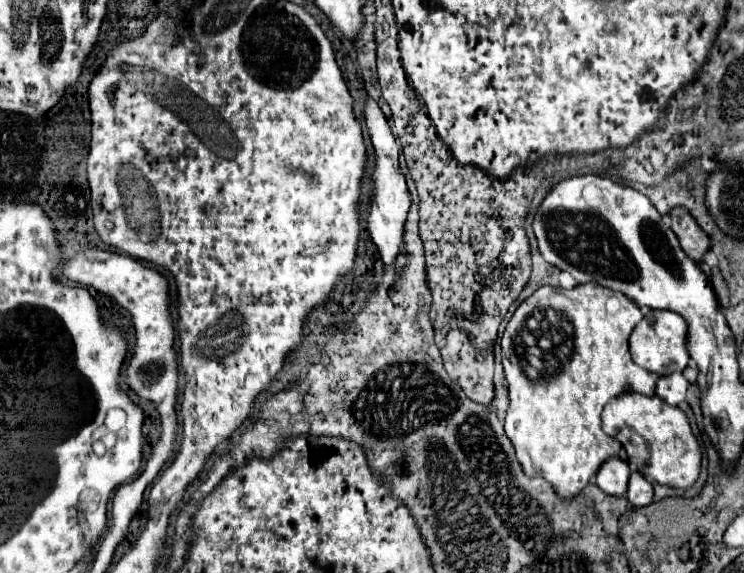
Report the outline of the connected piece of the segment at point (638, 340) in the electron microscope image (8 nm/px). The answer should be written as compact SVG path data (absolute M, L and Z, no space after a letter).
M649 310L631 334L631 340L629 340L631 358L641 368L651 370L659 376L669 376L673 372L683 372L687 368L687 362L689 362L689 354L685 350L685 334L687 334L685 320L681 316L677 316L675 312Z

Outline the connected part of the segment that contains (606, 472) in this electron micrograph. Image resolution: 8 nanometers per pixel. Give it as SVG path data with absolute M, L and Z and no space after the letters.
M611 458L601 466L601 472L597 472L597 486L611 496L621 496L627 490L629 482L629 464L621 458Z

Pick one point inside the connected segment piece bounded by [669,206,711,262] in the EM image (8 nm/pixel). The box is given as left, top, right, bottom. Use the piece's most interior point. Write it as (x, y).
(693, 240)

